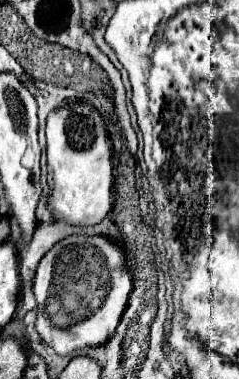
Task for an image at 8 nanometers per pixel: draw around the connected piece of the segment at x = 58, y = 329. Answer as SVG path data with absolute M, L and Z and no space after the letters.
M73 234L41 258L33 290L37 298L35 330L59 356L67 356L79 348L101 346L113 336L133 290L133 278L119 246L105 236Z

